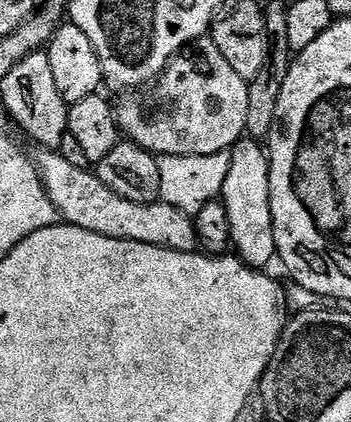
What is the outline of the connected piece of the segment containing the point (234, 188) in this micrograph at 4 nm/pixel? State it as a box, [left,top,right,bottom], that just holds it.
[220,136,277,270]

